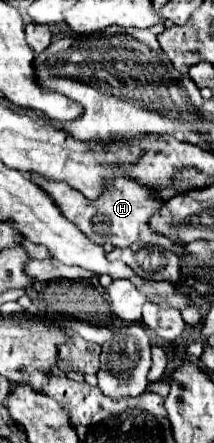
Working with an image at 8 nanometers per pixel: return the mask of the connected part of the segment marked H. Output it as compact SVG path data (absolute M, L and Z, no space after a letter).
M40 176L40 186L60 204L60 210L64 212L64 216L74 226L78 226L94 244L110 242L114 248L126 248L132 242L146 242L146 244L162 246L166 250L174 252L176 256L186 256L184 244L170 240L168 236L160 234L158 230L154 230L150 226L152 216L156 212L160 212L160 208L166 204L166 200L162 200L156 190L150 190L146 186L140 186L140 184L132 184L126 178L116 178L98 200L88 200L82 192L70 188L64 182L54 182L54 180Z

